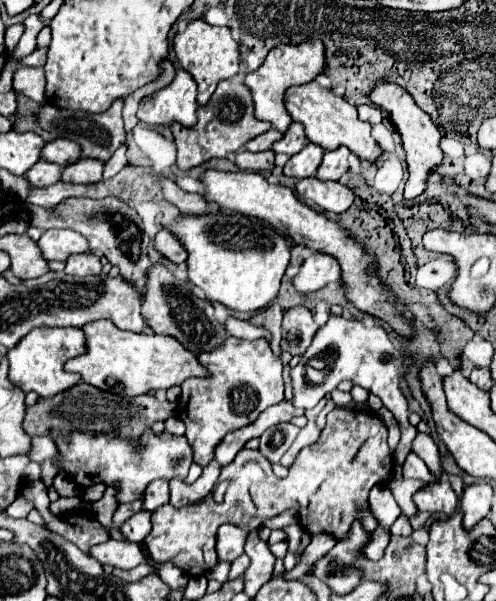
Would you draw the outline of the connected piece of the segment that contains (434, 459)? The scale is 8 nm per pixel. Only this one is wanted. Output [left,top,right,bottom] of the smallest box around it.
[412,432,442,476]

